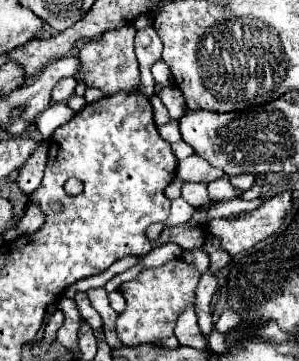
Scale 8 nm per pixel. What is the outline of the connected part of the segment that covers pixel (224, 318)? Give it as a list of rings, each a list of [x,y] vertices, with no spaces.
[[[223,312],[219,320],[214,324],[213,330],[226,336],[230,331],[234,330],[236,326],[236,316],[232,312]]]

